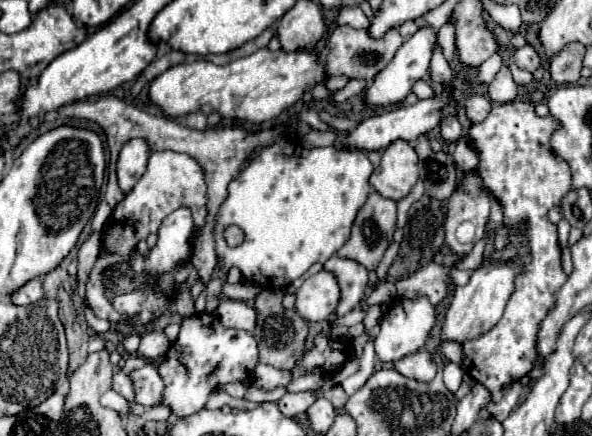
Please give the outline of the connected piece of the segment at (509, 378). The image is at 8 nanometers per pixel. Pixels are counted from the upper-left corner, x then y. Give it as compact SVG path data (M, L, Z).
M513 101L513 103L503 103L503 105L493 105L489 117L483 123L475 123L469 129L469 135L473 137L471 147L477 149L479 153L479 175L483 177L483 181L487 181L487 185L491 185L491 193L495 193L495 199L503 205L504 224L507 227L515 227L523 221L529 223L529 247L533 251L533 261L529 267L525 267L525 271L517 277L515 281L515 291L505 307L505 313L501 317L501 321L487 331L485 335L481 335L479 339L471 339L463 343L463 361L461 361L461 369L475 379L477 383L485 385L491 393L493 401L501 401L503 397L503 389L515 381L519 381L521 377L525 377L535 361L535 343L537 343L537 325L539 321L547 315L547 311L555 305L555 293L557 289L567 281L567 275L561 269L561 249L557 245L557 225L553 225L547 219L547 211L555 205L559 205L559 201L569 193L571 187L571 171L569 165L565 161L561 161L549 145L549 137L551 133L557 129L557 121L553 117L537 117L533 111L531 103L521 103L521 101Z

